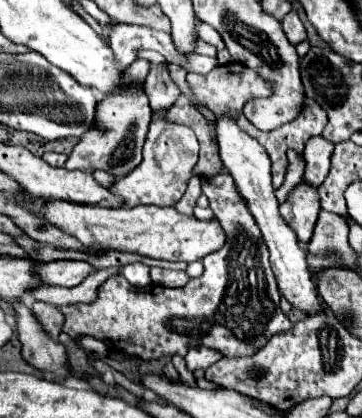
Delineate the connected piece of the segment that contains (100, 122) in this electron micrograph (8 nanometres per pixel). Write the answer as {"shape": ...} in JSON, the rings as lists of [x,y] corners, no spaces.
{"shape":[[[137,87],[117,93],[117,95],[107,95],[99,107],[97,107],[97,125],[89,129],[81,141],[75,145],[71,157],[65,163],[65,169],[69,171],[85,171],[93,173],[97,169],[107,171],[113,177],[123,177],[131,173],[139,163],[141,163],[141,147],[147,137],[147,129],[151,123],[151,107],[149,99],[145,93]]]}

